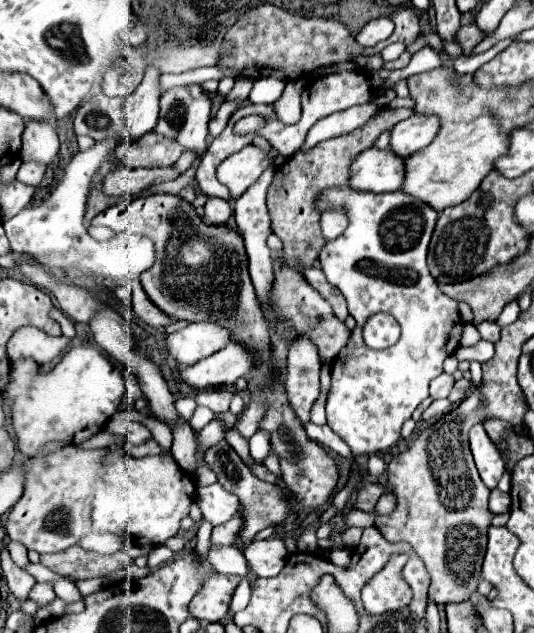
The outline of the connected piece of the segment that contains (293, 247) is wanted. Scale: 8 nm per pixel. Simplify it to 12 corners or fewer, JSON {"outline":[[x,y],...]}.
{"outline":[[382,110],[362,128],[296,152],[266,202],[278,258],[310,268],[326,240],[318,196],[350,186],[350,162],[414,110]]}

